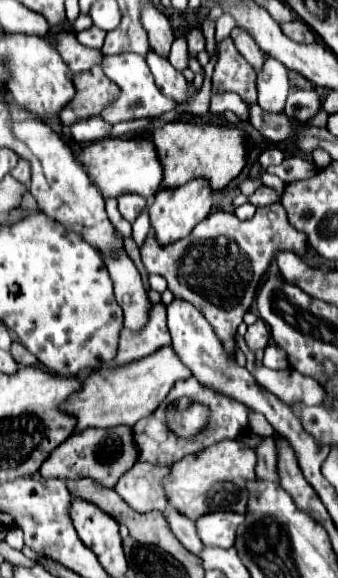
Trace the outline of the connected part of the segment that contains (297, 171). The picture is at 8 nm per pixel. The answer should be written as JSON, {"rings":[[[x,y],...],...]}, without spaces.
{"rings":[[[293,156],[293,158],[285,158],[279,166],[269,166],[267,172],[275,176],[279,176],[285,184],[287,182],[293,182],[293,180],[301,180],[301,178],[311,178],[311,174],[315,174],[315,166],[311,160],[307,158],[299,158],[299,156]]]}

